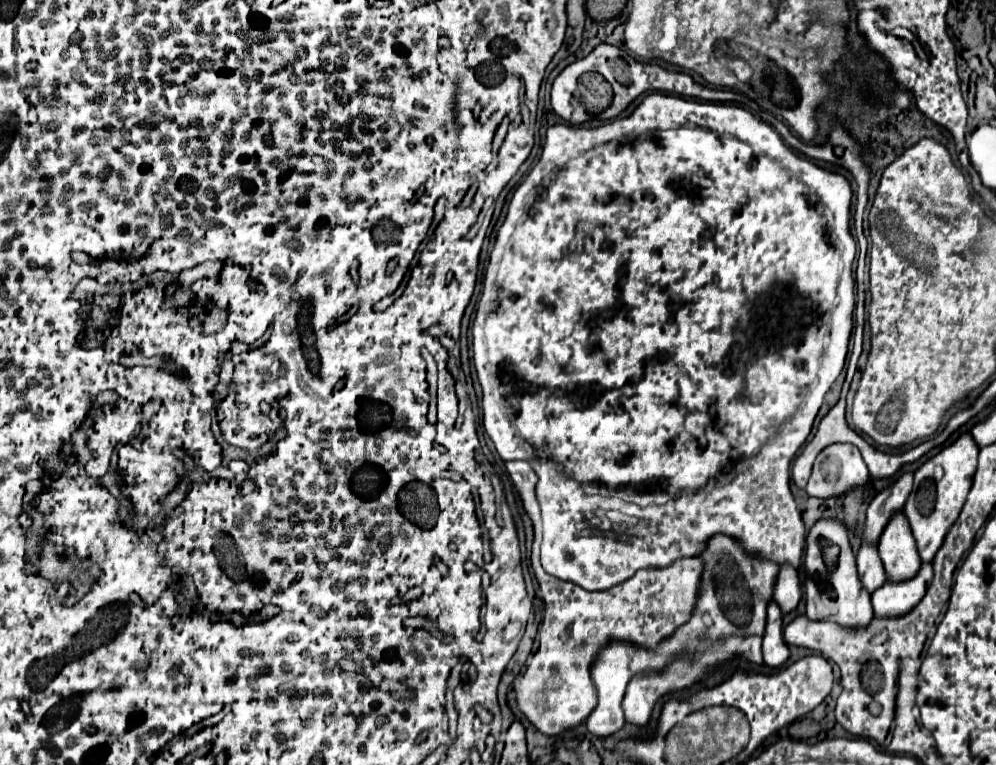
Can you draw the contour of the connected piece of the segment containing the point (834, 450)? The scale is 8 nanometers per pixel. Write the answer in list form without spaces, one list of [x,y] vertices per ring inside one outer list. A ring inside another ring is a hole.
[[[832,443],[816,457],[806,493],[818,499],[844,495],[850,487],[864,485],[868,477],[868,467],[852,443]]]

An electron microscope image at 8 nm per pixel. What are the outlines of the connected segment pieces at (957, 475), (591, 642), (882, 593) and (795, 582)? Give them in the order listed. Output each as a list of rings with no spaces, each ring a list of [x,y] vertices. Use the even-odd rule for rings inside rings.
[[[962,433],[952,445],[946,445],[940,453],[936,453],[916,469],[914,489],[908,497],[908,503],[904,505],[904,513],[910,521],[922,561],[934,559],[936,551],[944,541],[944,535],[948,533],[950,525],[958,519],[960,509],[972,487],[976,465],[978,465],[978,443],[970,437],[970,433]],[[940,467],[942,467],[942,477],[940,477]]]
[[[508,461],[506,469],[520,493],[524,511],[532,521],[532,567],[544,599],[544,619],[538,627],[538,651],[528,661],[522,681],[516,685],[516,695],[520,711],[532,725],[536,725],[538,731],[558,735],[564,729],[584,723],[594,709],[596,691],[592,687],[588,667],[604,643],[610,639],[630,639],[642,647],[656,647],[662,637],[672,635],[678,625],[688,621],[700,587],[702,563],[696,557],[686,557],[660,571],[642,569],[632,579],[596,593],[556,579],[542,569],[540,561],[542,520],[534,495],[536,473],[526,461]]]
[[[922,563],[920,571],[904,583],[886,583],[872,593],[874,615],[896,617],[908,613],[926,593],[932,581],[932,563]]]
[[[784,563],[784,567],[780,567],[778,577],[776,577],[774,601],[780,605],[784,613],[788,613],[798,607],[800,597],[802,597],[802,589],[800,589],[798,573],[790,563]]]

